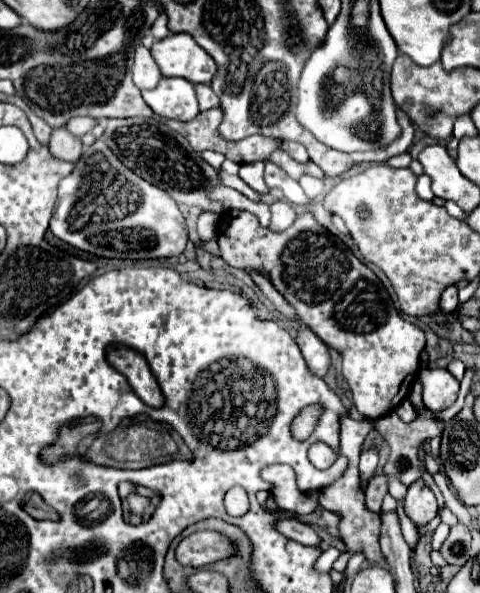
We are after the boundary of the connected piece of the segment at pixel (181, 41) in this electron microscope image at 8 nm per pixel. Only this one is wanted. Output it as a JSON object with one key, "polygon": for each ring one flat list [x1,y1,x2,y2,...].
{"polygon":[[173,33,155,41,151,55,163,77,183,77,191,83,209,83,217,73,215,61,189,33]]}

